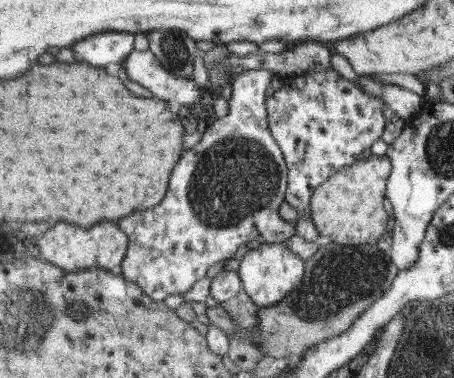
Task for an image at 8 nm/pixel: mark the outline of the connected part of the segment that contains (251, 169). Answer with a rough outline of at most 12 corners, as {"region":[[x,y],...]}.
{"region":[[275,71],[230,112],[157,207],[121,221],[122,275],[187,293],[241,245],[287,242],[289,169],[267,123]]}

